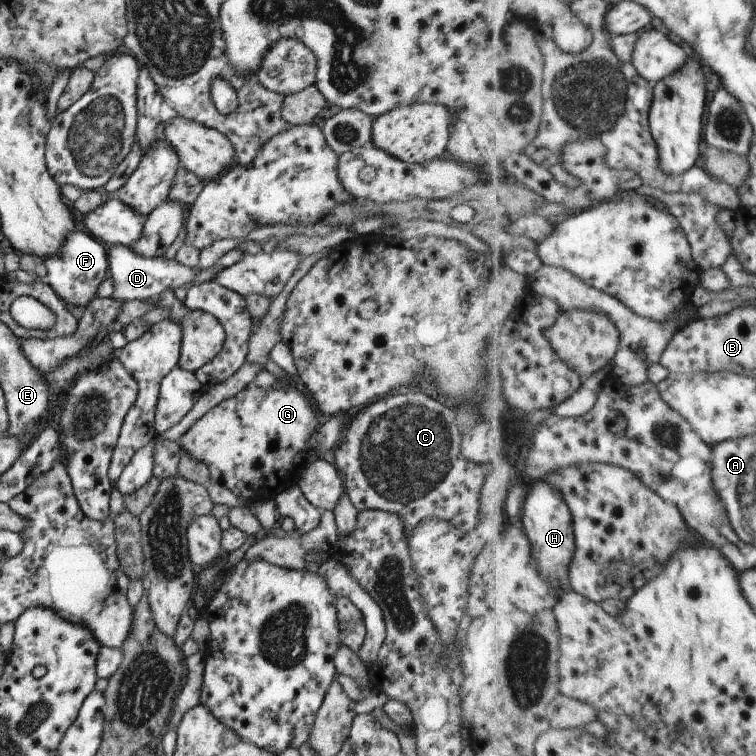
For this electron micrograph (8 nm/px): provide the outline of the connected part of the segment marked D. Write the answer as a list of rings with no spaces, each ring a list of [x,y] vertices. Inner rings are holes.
[[[112,244],[106,246],[107,261],[108,261],[108,277],[112,276],[114,282],[114,292],[112,298],[114,300],[145,300],[154,298],[164,291],[176,290],[180,286],[199,285],[204,282],[214,280],[214,276],[219,270],[216,265],[210,268],[188,268],[182,266],[175,260],[166,260],[164,257],[144,258],[138,256],[132,249],[124,244]]]

